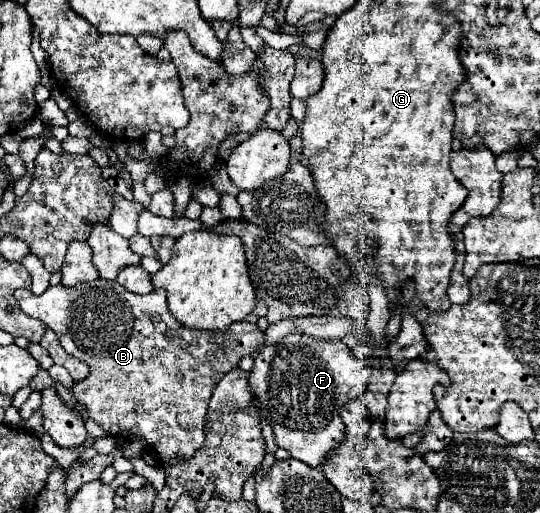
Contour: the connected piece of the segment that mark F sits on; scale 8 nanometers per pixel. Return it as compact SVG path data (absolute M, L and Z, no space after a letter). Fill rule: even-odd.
M293 332L283 340L261 348L261 352L255 356L255 364L249 374L249 386L259 398L261 416L271 424L277 446L289 450L293 458L309 466L319 466L323 464L325 456L345 438L341 408L347 400L367 390L371 372L373 368L367 362L353 356L353 352L341 340L317 340L313 336Z

